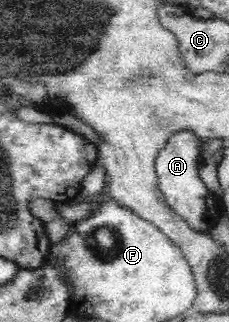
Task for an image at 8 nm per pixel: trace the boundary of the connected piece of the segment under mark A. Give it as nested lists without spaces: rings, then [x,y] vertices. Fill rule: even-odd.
[[[188,129],[174,133],[157,154],[155,171],[158,177],[158,188],[163,193],[165,203],[179,217],[182,217],[191,229],[202,232],[208,228],[203,221],[207,217],[207,199],[210,199],[212,194],[198,176],[199,159],[201,159],[200,140],[201,137],[197,137]]]

